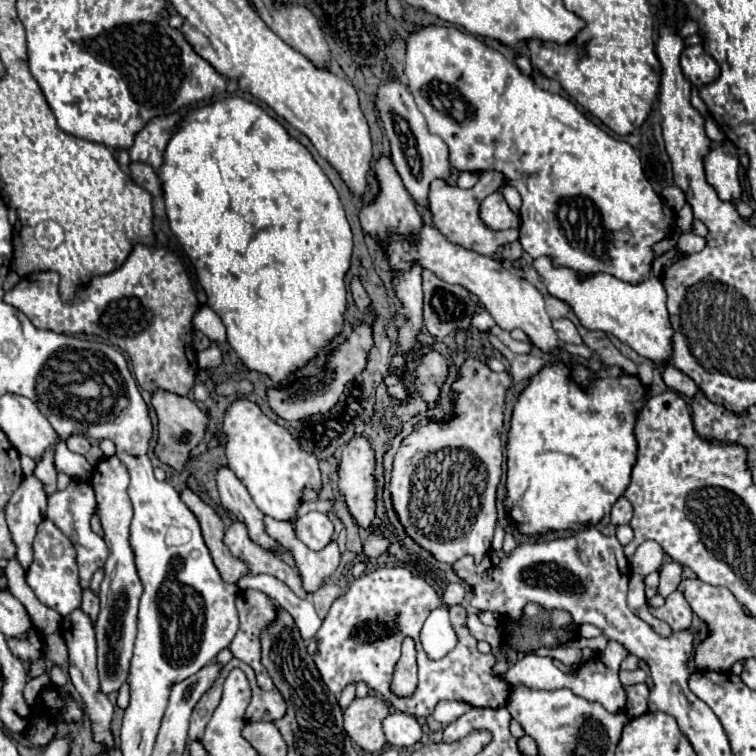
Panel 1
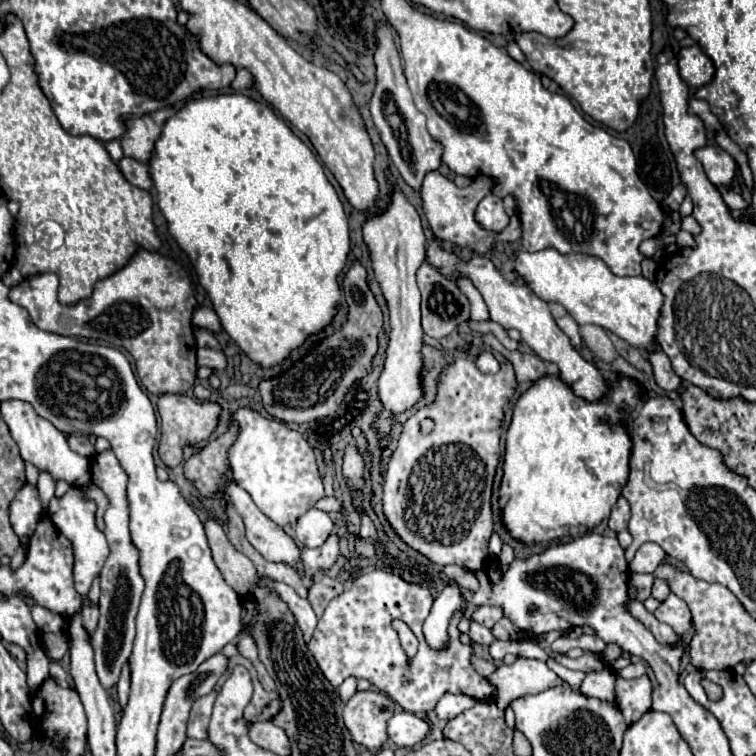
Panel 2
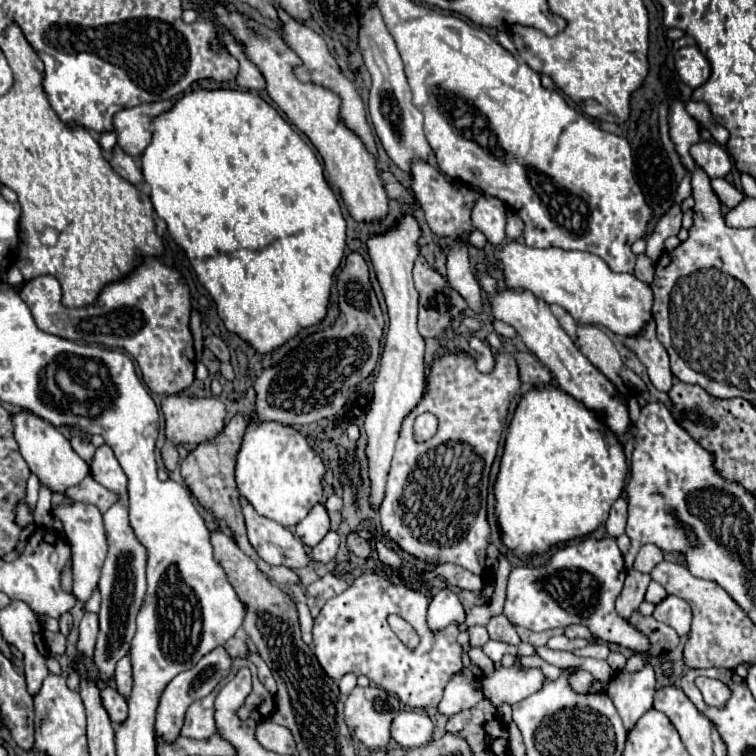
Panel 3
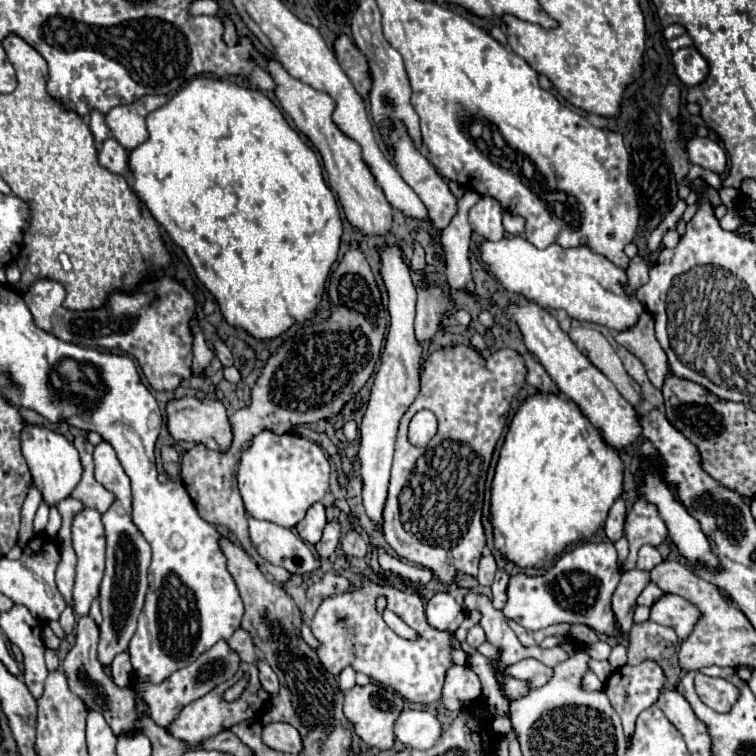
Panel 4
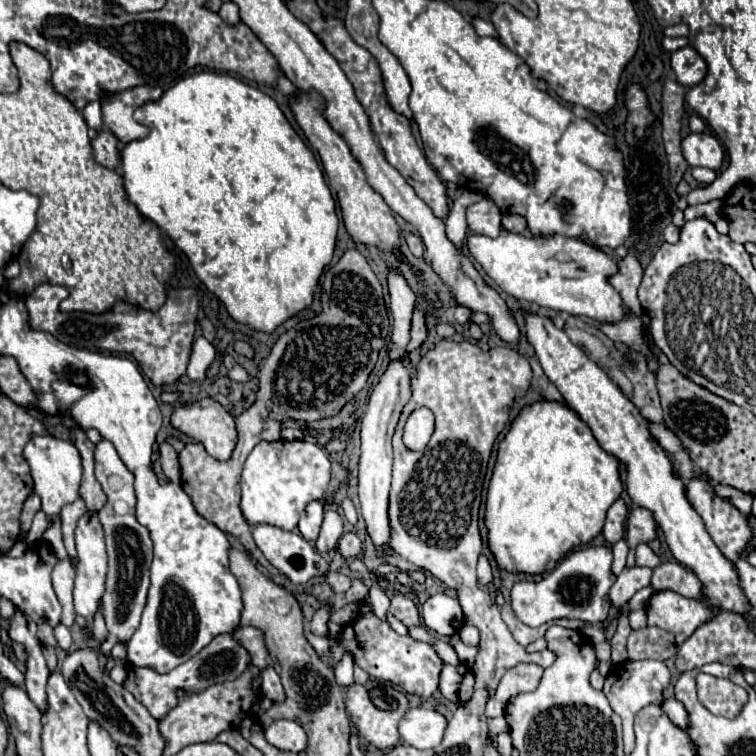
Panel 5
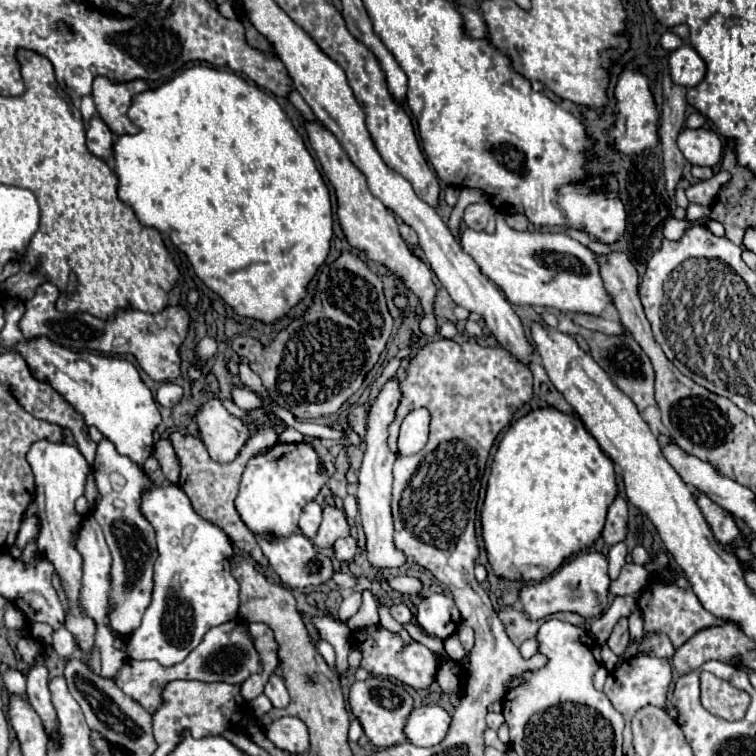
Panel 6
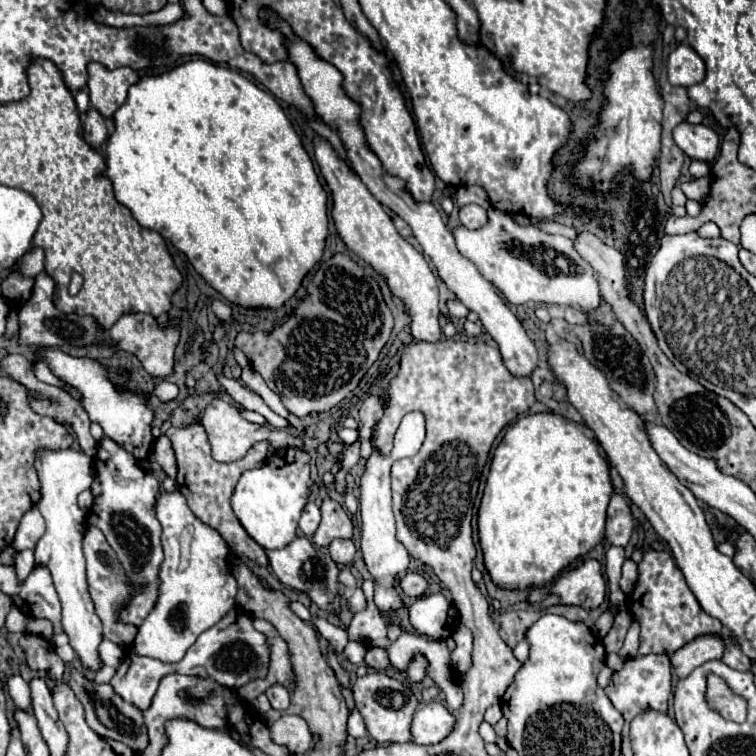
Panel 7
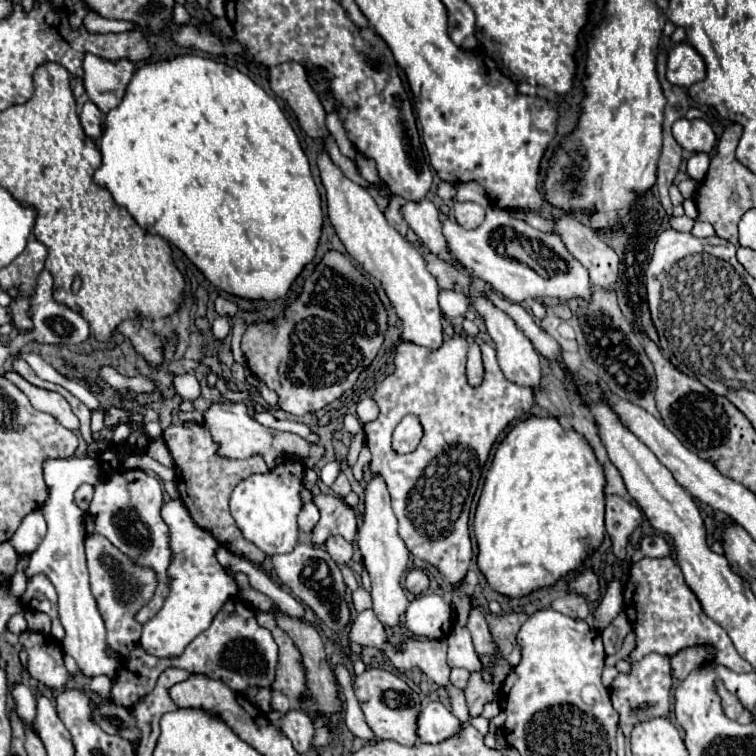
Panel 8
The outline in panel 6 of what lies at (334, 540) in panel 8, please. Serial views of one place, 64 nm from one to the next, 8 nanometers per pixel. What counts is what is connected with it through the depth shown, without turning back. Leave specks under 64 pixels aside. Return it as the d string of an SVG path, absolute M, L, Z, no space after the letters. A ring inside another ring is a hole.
M352 536L348 538L340 538L334 542L334 556L340 560L340 562L350 562L356 554L358 546L356 546L356 540Z

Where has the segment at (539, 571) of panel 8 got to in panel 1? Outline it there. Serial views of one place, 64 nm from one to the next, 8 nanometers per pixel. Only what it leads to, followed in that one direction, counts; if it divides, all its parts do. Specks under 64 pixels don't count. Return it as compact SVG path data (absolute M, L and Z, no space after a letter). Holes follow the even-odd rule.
M564 364L546 366L540 370L524 392L518 396L512 412L512 426L506 444L506 498L508 518L516 526L516 532L536 536L556 530L578 532L586 526L598 524L612 508L612 504L624 494L630 484L630 472L636 462L636 438L634 422L636 414L646 402L646 390L632 378L626 382L616 378L592 380L590 388L582 390L570 380L570 372ZM634 384L636 392L630 396L628 388Z

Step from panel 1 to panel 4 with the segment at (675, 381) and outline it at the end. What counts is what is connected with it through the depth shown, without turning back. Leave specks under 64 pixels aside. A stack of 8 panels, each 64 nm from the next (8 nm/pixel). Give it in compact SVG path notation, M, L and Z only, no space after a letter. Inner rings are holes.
M644 312L638 322L622 332L614 334L614 340L622 344L626 350L630 350L636 358L642 360L646 366L648 378L656 388L662 388L664 376L668 374L668 358L664 356L664 350L660 348L656 336L654 336L654 320Z

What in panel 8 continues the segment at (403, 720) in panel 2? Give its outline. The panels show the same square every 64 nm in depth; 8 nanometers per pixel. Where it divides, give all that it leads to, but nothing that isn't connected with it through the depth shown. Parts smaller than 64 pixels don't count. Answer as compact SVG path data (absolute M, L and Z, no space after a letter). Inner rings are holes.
M430 702L420 712L420 740L428 744L438 744L446 738L456 736L462 730L460 720L440 702Z

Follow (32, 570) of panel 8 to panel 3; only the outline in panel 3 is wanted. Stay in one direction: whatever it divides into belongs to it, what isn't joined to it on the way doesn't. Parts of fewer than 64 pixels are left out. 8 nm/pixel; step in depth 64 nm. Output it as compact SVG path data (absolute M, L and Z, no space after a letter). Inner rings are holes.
M14 414L14 436L22 458L30 466L30 472L36 474L40 484L48 486L50 492L66 492L70 486L80 484L80 480L84 480L84 476L90 472L88 464L84 464L84 460L72 450L70 442L52 424L38 418L36 414Z

